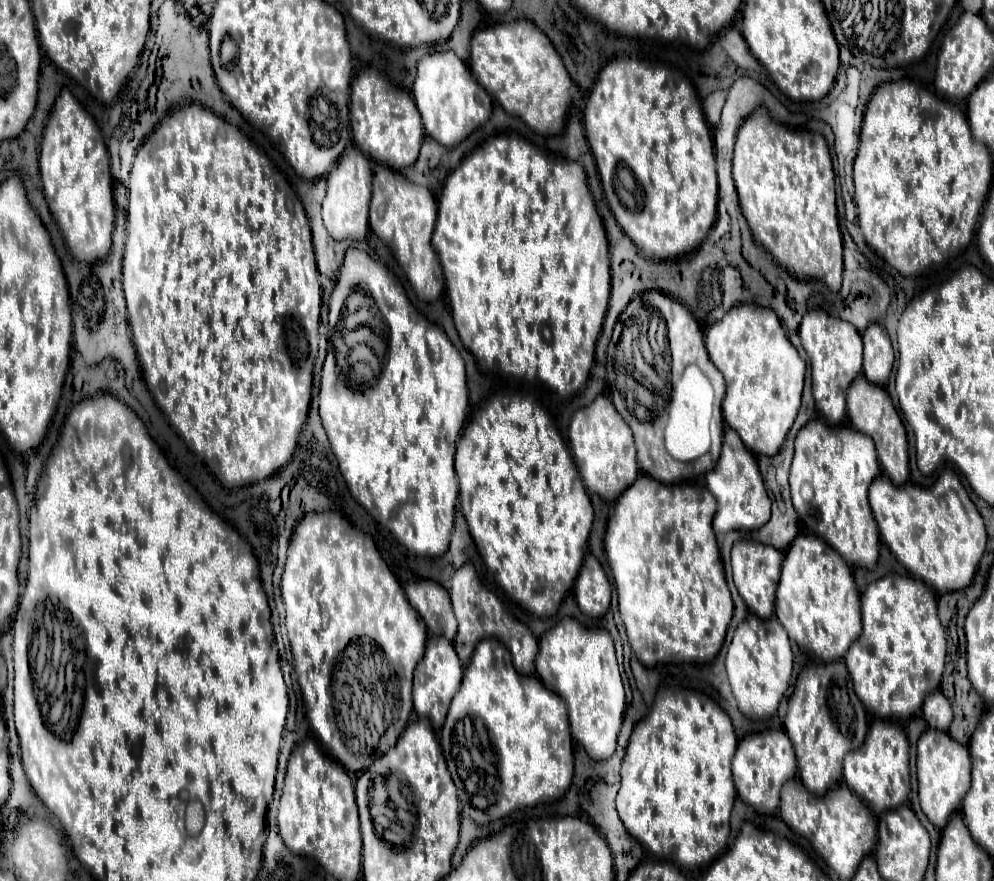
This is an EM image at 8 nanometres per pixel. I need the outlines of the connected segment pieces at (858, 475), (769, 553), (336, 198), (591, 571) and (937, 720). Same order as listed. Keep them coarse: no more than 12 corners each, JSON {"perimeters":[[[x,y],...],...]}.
{"perimeters":[[[814,418],[788,482],[800,524],[874,570],[874,442]],[[740,540],[734,584],[748,610],[774,614],[784,554]],[[350,146],[330,168],[322,220],[334,240],[364,240],[370,160]],[[586,554],[574,590],[586,616],[608,612],[612,588]],[[934,692],[924,700],[922,718],[928,728],[946,732],[952,706]]]}

